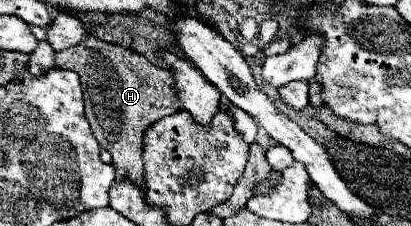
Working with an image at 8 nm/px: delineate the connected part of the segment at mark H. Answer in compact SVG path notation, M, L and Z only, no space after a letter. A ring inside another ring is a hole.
M88 34L78 46L56 52L56 66L78 72L86 100L86 120L90 122L100 146L112 154L116 180L128 176L144 188L142 134L158 118L180 110L176 96L172 96L170 72L154 66L150 60L128 48L108 44L92 34Z

